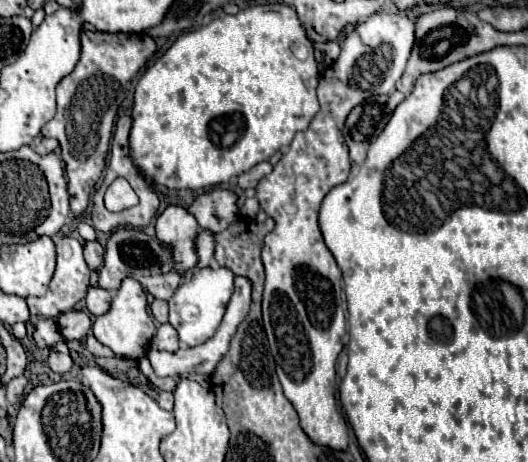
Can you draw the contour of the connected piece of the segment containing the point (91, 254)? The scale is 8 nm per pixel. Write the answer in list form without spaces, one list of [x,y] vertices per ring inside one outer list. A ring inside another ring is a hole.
[[[99,241],[85,243],[85,261],[91,271],[97,271],[103,265],[103,255],[105,255],[105,249],[101,247]]]

